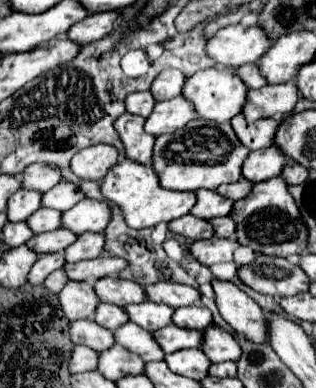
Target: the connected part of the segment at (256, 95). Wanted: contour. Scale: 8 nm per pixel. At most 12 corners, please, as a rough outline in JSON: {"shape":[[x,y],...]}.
{"shape":[[291,81],[247,93],[247,121],[285,115],[299,99]]}

